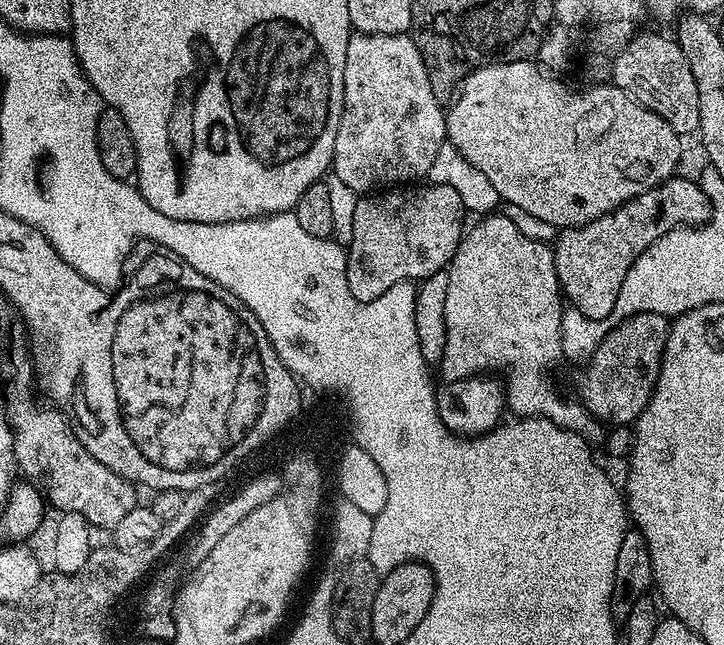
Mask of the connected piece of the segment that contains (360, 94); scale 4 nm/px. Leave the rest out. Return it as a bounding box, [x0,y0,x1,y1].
[331,32,446,194]

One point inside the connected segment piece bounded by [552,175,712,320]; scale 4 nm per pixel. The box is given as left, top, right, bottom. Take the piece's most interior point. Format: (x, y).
(591, 260)

